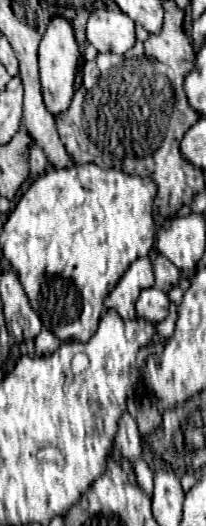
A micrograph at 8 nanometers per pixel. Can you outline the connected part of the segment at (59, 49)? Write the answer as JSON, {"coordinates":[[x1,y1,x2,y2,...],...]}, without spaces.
{"coordinates":[[52,17,48,23,48,29,40,41,40,47,38,47,44,103,46,103,46,107,50,107,52,115,58,115,70,107,70,101,72,101,75,91,74,81,78,72,79,57,81,57,81,52,78,49,70,21,64,17]]}

